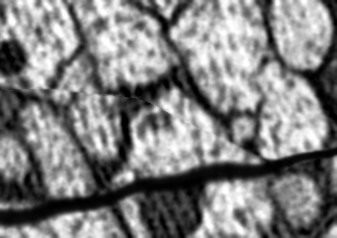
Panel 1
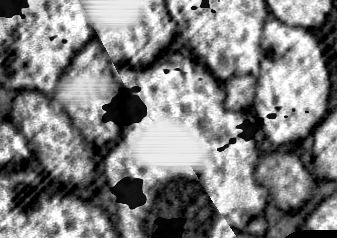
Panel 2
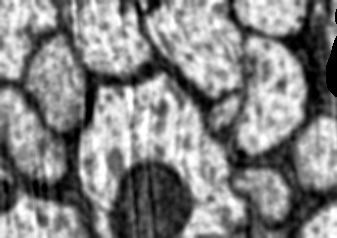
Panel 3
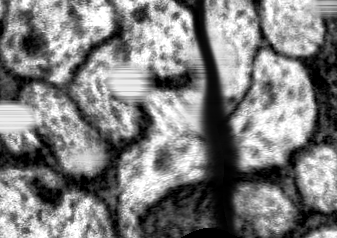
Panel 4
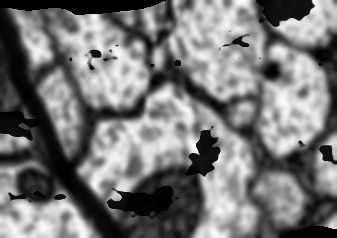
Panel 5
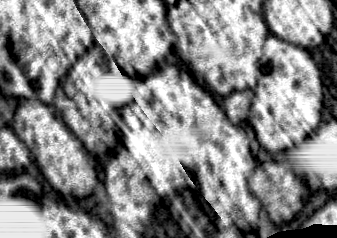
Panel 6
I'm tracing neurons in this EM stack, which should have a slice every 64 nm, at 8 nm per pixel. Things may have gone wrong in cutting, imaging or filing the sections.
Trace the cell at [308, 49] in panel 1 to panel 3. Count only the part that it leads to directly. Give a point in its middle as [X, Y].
[269, 0]

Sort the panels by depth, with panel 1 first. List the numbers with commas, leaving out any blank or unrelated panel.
1, 4, 2, 6, 5, 3

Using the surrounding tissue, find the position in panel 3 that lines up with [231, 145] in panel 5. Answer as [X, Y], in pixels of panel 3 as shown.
[204, 151]

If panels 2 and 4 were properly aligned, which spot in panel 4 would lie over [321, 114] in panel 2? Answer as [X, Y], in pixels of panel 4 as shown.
[303, 145]

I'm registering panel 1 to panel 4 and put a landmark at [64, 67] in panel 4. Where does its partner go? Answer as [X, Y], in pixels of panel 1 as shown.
[39, 80]

